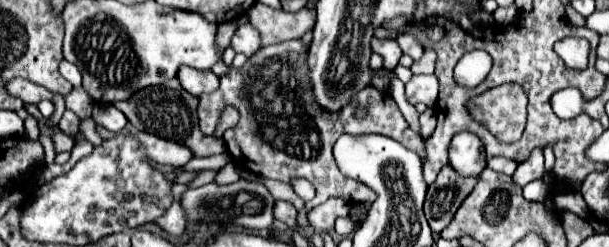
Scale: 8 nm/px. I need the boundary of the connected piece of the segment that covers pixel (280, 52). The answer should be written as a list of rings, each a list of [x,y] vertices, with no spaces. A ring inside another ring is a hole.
[[[301,40],[265,46],[255,56],[251,56],[241,70],[231,68],[231,72],[221,78],[219,90],[201,96],[199,102],[201,130],[203,134],[209,136],[215,132],[225,106],[235,106],[239,110],[241,118],[237,126],[225,130],[223,138],[229,154],[239,162],[241,168],[283,182],[289,182],[291,178],[307,178],[315,186],[317,190],[315,198],[307,202],[297,216],[299,230],[305,230],[309,226],[307,212],[313,206],[325,202],[329,196],[339,196],[345,202],[375,200],[373,190],[365,188],[365,184],[357,184],[355,180],[349,180],[341,176],[341,172],[337,172],[337,164],[333,160],[331,150],[341,134],[377,132],[377,134],[387,134],[391,138],[407,138],[407,146],[413,148],[415,152],[421,152],[421,158],[425,158],[423,140],[409,130],[397,102],[391,98],[389,92],[379,92],[369,86],[361,94],[356,94],[341,112],[335,114],[321,112],[321,108],[313,104],[313,92],[309,90],[305,56],[307,48],[301,44]],[[357,106],[365,108],[363,118],[355,116]]]

